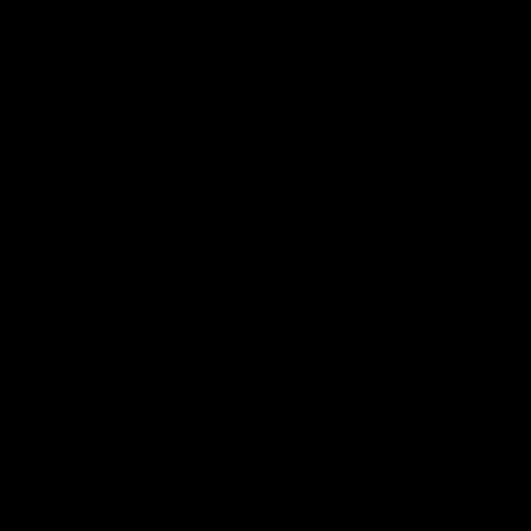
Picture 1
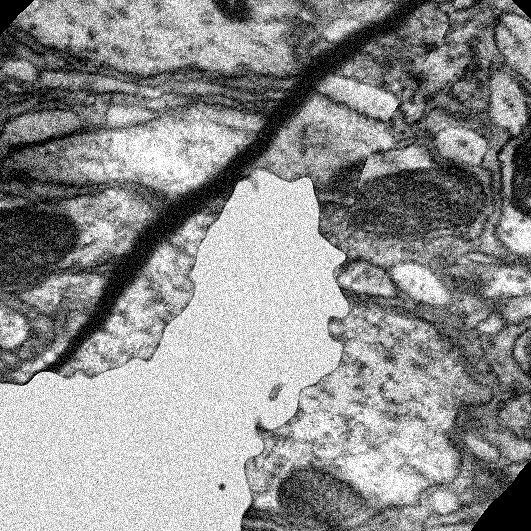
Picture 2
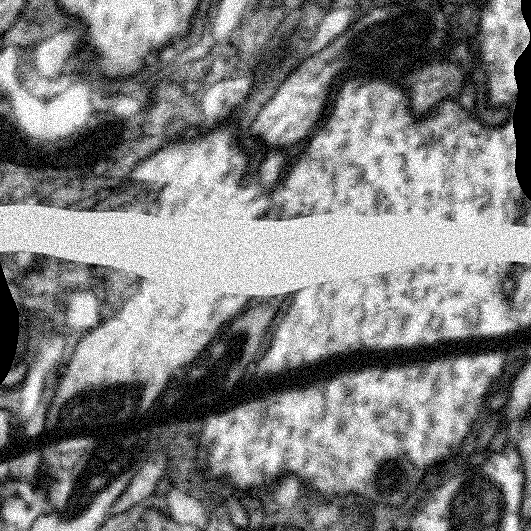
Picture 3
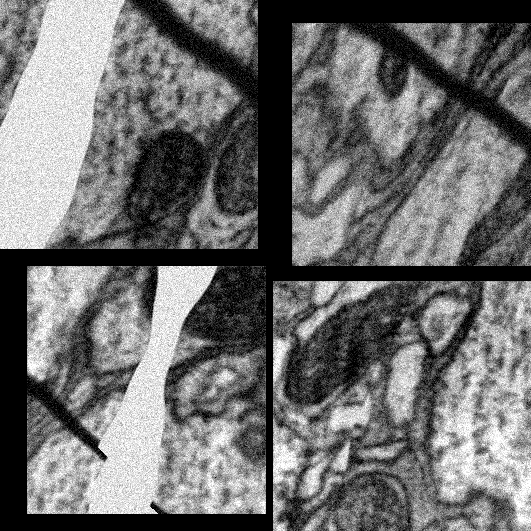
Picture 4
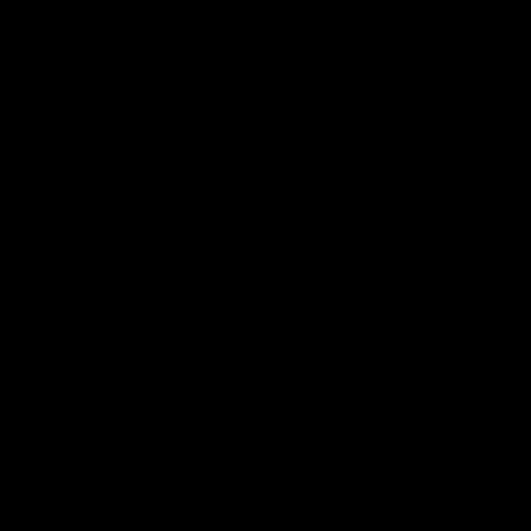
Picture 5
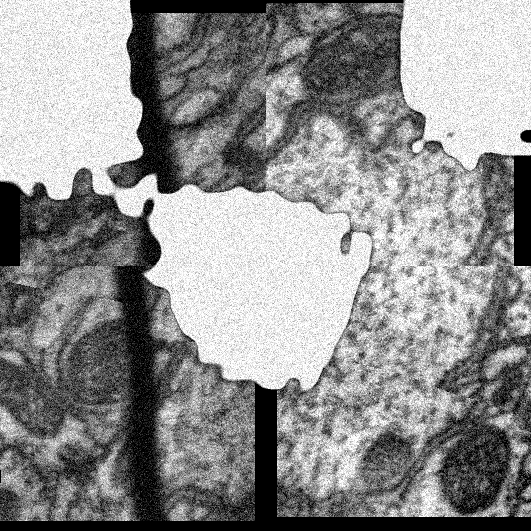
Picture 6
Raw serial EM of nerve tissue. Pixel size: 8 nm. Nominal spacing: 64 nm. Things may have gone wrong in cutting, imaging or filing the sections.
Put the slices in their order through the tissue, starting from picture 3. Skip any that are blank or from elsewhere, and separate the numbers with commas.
3, 6, 2, 4

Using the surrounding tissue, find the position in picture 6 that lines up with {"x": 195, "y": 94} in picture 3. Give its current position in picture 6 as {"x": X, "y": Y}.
{"x": 174, "y": 106}

